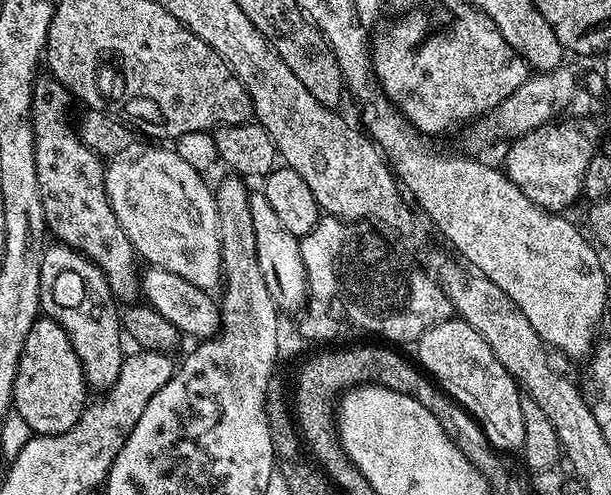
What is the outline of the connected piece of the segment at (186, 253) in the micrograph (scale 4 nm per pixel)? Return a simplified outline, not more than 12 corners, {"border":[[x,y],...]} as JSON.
{"border":[[175,148],[107,163],[122,232],[148,266],[215,291],[205,175]]}

